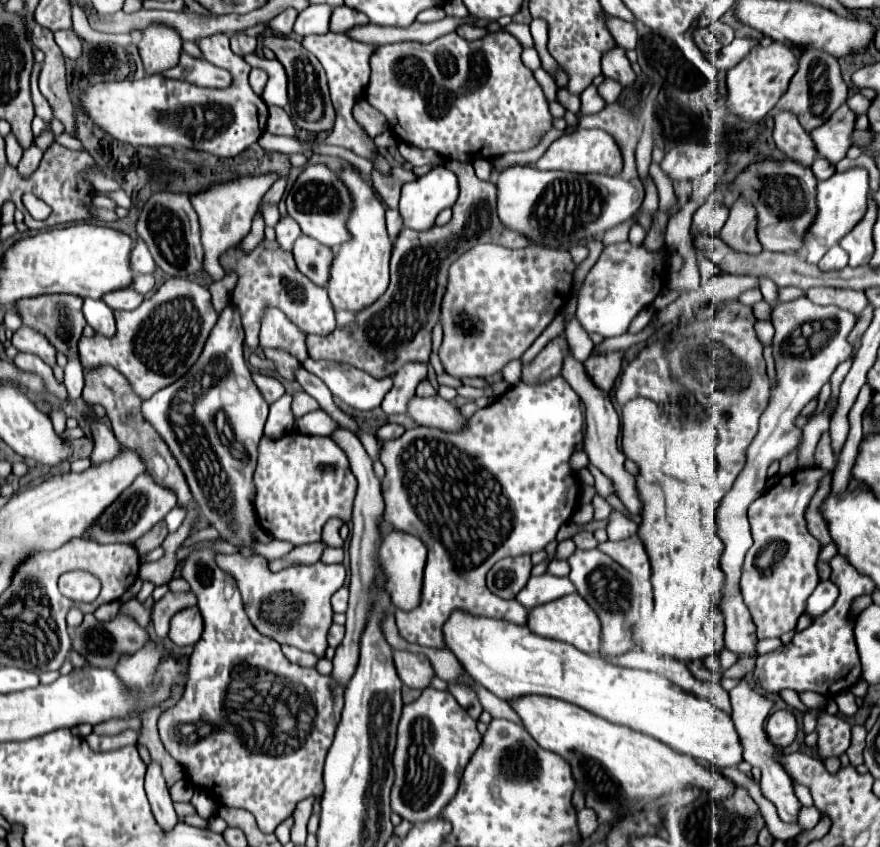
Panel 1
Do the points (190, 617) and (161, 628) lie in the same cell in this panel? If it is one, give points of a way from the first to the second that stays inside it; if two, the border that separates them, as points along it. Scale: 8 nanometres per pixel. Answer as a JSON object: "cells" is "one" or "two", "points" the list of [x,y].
{"cells":"two","points":[[168,637],[171,618],[177,612],[183,611],[185,608],[193,607],[197,604]]}

